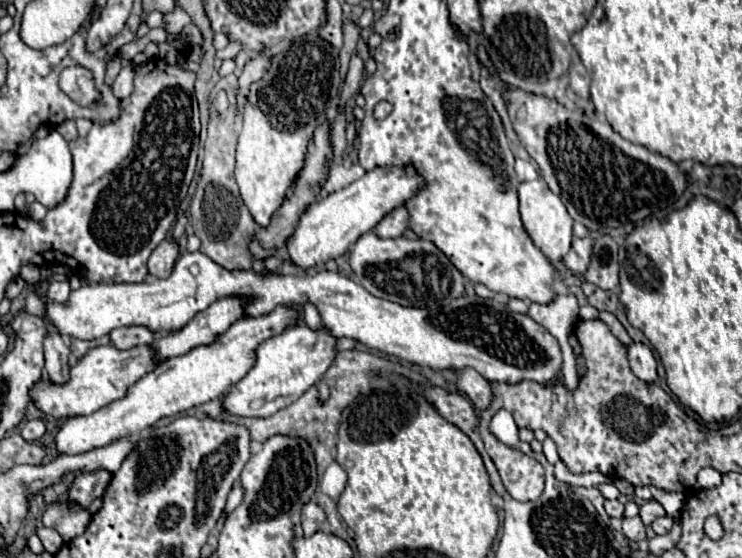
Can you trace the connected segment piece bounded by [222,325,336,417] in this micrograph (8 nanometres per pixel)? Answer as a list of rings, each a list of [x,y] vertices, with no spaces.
[[[306,325],[290,327],[276,337],[262,341],[256,347],[254,367],[248,371],[246,377],[242,377],[222,395],[222,409],[228,411],[230,415],[240,415],[240,417],[270,417],[276,411],[280,411],[282,407],[288,407],[290,403],[294,403],[306,389],[310,389],[314,383],[318,383],[322,379],[322,375],[326,373],[326,369],[330,367],[330,363],[334,361],[334,355],[336,355],[336,339],[326,329],[320,329],[316,333]]]

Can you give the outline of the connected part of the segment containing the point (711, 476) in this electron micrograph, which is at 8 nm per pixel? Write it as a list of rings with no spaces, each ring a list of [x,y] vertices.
[[[704,467],[700,473],[698,473],[698,483],[696,487],[698,489],[712,489],[712,487],[718,487],[722,483],[722,475],[712,469],[712,467]]]

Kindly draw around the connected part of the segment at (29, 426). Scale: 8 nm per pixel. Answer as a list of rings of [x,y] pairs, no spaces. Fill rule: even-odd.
[[[40,419],[26,421],[26,423],[22,425],[22,431],[20,431],[20,435],[22,435],[26,441],[36,441],[36,439],[40,439],[44,433],[46,433],[46,427],[44,427],[44,423],[42,423]]]

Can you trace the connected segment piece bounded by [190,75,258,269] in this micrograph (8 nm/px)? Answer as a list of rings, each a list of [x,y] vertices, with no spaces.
[[[224,77],[210,95],[210,121],[208,121],[208,137],[206,137],[206,153],[204,153],[204,167],[200,177],[200,189],[192,197],[192,227],[194,233],[200,237],[202,245],[200,251],[214,259],[222,267],[252,267],[252,257],[248,253],[248,243],[254,237],[258,223],[252,219],[248,207],[244,205],[236,179],[234,179],[234,151],[236,151],[236,107],[234,107],[234,93],[236,93],[236,77]]]

